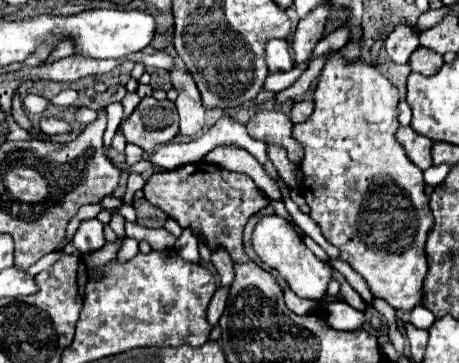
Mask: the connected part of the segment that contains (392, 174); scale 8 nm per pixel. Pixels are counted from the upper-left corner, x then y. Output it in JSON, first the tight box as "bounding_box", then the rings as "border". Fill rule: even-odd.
{"bounding_box":[293,52,433,310],"border":[[[329,52],[327,54],[327,64],[319,76],[319,84],[315,88],[315,112],[301,124],[295,124],[293,126],[293,138],[303,146],[303,152],[305,152],[305,158],[301,162],[301,170],[303,170],[303,186],[301,186],[301,194],[305,196],[307,200],[307,206],[311,208],[311,218],[313,222],[321,228],[323,236],[327,242],[331,242],[333,246],[337,246],[341,250],[341,260],[349,262],[351,268],[355,272],[359,272],[363,276],[363,280],[367,282],[369,290],[373,296],[377,298],[383,298],[385,302],[389,302],[395,310],[413,310],[417,304],[421,304],[423,300],[423,280],[425,280],[425,274],[427,274],[427,256],[425,256],[425,242],[427,242],[427,236],[429,236],[429,228],[433,228],[433,214],[429,210],[429,198],[425,194],[425,182],[423,182],[423,172],[421,168],[417,168],[407,156],[405,156],[405,150],[397,144],[395,140],[395,132],[399,128],[399,110],[397,110],[397,102],[399,102],[399,92],[397,88],[377,70],[373,68],[369,62],[363,62],[363,60],[343,60],[339,56],[339,52]]]}

